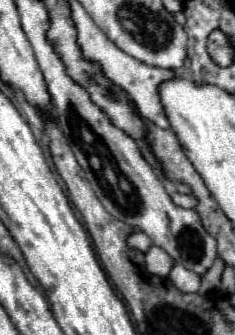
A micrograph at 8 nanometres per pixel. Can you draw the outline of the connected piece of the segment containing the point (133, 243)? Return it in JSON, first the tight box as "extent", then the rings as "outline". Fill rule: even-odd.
{"extent":[130,231,152,253],"outline":[[[136,231],[134,235],[130,235],[130,247],[146,253],[148,247],[152,247],[152,241],[148,239],[148,235],[142,235],[142,231]]]}

